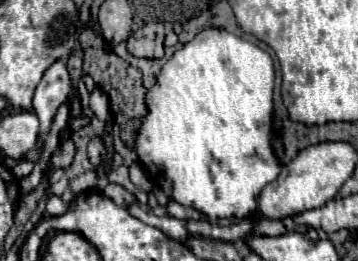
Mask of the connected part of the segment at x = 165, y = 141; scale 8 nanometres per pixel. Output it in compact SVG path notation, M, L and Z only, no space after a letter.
M224 29L200 31L166 61L156 85L146 93L148 113L136 135L136 153L150 181L170 199L204 213L210 221L252 215L260 191L280 173L270 145L272 89L274 67L266 51Z

